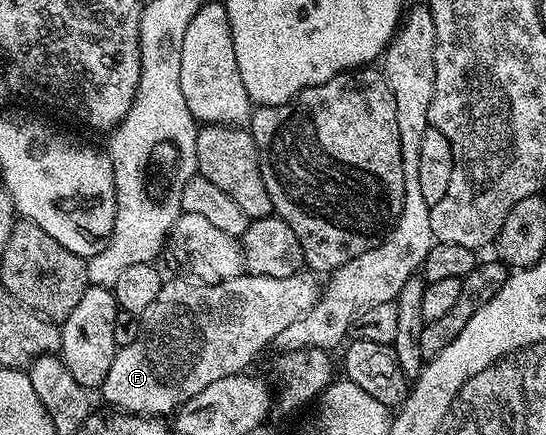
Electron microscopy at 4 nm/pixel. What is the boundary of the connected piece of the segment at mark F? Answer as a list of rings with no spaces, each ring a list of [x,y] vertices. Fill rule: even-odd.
[[[302,272],[272,278],[266,274],[242,273],[239,278],[230,282],[220,282],[218,286],[203,286],[192,281],[169,282],[162,285],[159,296],[139,316],[137,335],[131,344],[120,347],[111,364],[111,372],[99,387],[110,407],[126,414],[142,416],[166,416],[191,401],[207,384],[223,380],[223,376],[239,374],[250,369],[257,358],[257,353],[265,345],[276,343],[279,332],[287,324],[295,324],[311,309],[319,297],[318,275],[313,272]]]

